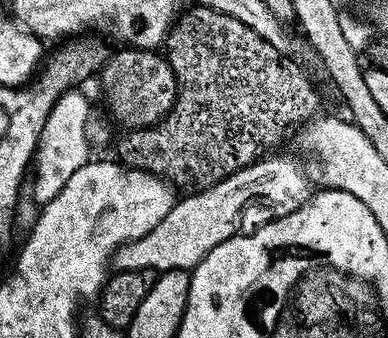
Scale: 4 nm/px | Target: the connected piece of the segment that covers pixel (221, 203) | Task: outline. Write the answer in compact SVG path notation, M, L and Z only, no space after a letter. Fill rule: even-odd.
M276 155L259 158L246 168L229 173L222 180L203 188L199 192L200 197L190 195L177 200L166 219L158 223L153 231L117 249L115 268L155 269L160 273L174 269L190 271L214 247L237 234L240 217L248 205L264 202L275 218L292 214L311 197L312 187L298 162L288 157L272 156Z

